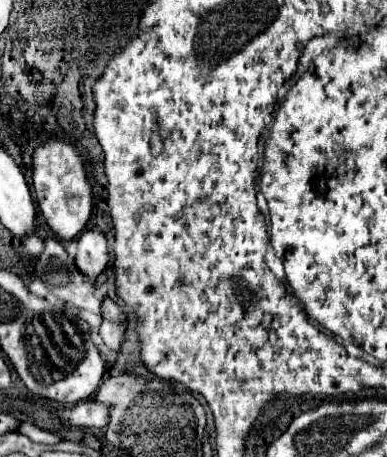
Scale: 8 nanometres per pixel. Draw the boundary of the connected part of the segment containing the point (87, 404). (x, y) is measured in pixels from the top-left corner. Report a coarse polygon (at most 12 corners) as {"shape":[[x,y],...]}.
{"shape":[[93,400],[71,408],[69,424],[89,430],[107,426],[107,406]]}

